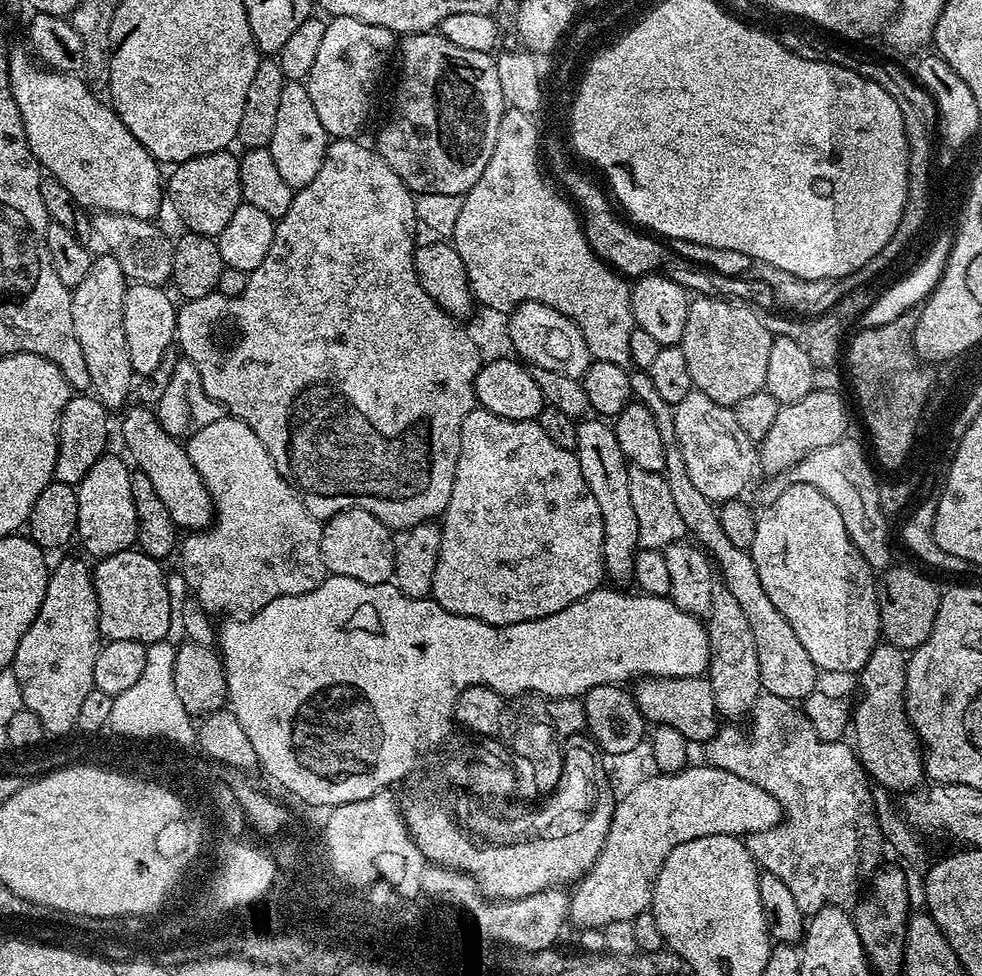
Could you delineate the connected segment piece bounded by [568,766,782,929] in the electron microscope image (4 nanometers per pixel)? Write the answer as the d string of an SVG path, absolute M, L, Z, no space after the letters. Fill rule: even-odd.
M686 766L681 772L653 774L642 782L626 798L618 800L610 834L604 843L600 857L586 875L575 885L568 905L571 923L580 924L581 929L603 929L604 925L618 920L633 921L636 916L649 911L652 906L652 889L656 887L656 875L662 870L664 860L679 844L685 844L707 836L743 837L750 832L770 830L780 823L782 813L780 803L766 790L738 778L721 768Z

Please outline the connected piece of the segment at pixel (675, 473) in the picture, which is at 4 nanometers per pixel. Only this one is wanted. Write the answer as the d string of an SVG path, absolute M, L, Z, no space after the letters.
M640 370L632 376L632 395L637 401L654 414L654 422L658 425L658 435L662 437L664 451L664 471L662 473L666 486L670 486L670 494L674 498L674 506L682 518L685 529L697 545L706 549L715 571L724 584L734 594L735 600L742 606L746 619L750 622L751 633L754 634L755 649L758 654L758 667L761 675L763 691L770 696L786 698L793 702L803 702L812 692L817 691L816 663L806 654L802 642L798 642L798 634L794 634L794 626L784 618L782 610L770 602L770 594L762 587L762 578L758 578L758 566L754 566L749 549L734 546L730 538L726 538L722 530L722 522L717 505L694 486L690 478L690 470L686 470L686 457L682 455L682 442L678 442L678 430L674 426L676 417L673 405L658 394L658 386L650 378L646 370Z

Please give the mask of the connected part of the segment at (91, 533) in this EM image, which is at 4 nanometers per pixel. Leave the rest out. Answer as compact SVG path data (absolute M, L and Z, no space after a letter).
M105 454L90 466L86 478L75 485L78 498L78 544L92 555L92 558L113 556L127 552L136 544L136 511L132 493L133 469L123 455Z

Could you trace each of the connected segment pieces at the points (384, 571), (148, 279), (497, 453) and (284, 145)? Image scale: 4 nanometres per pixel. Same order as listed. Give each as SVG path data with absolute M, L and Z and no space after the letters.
M361 508L342 510L330 517L329 520L323 521L322 527L324 533L320 545L322 546L322 562L325 573L354 578L358 582L366 582L367 584L386 584L392 580L397 541L392 540L393 529L387 528L381 520L374 518L374 514Z
M95 211L89 219L91 231L95 235L100 234L107 246L107 253L115 257L129 281L164 286L172 280L175 243L155 224L152 220L138 219L132 215L118 215L110 211Z
M479 406L473 408L470 414L466 414L462 422L458 466L454 474L454 486L448 509L444 511L440 524L440 537L442 546L438 550L438 566L434 566L431 599L454 614L481 620L487 624L497 624L499 628L507 624L546 618L558 610L566 610L566 606L586 598L601 587L606 576L602 510L598 510L598 498L590 494L590 486L586 486L586 478L582 478L582 466L578 466L575 451L554 446L554 441L546 435L546 430L542 430L542 426L536 420L507 420Z
M299 80L287 81L279 95L274 132L267 145L282 179L294 190L305 188L310 182L314 182L314 174L318 174L322 166L329 143L328 131L322 126L318 113L314 111L314 102L310 102L307 83Z

